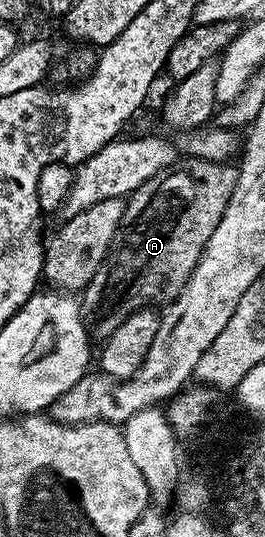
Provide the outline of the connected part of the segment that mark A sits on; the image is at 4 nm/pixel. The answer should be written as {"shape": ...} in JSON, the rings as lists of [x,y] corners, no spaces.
{"shape":[[[194,158],[187,162],[173,166],[162,175],[155,175],[127,196],[122,221],[110,241],[110,249],[79,300],[84,325],[93,340],[108,339],[110,333],[114,333],[114,329],[118,329],[118,325],[138,309],[174,302],[188,284],[188,278],[194,273],[214,229],[218,229],[218,221],[222,221],[222,213],[226,213],[230,193],[234,193],[239,170],[231,162],[215,163]]]}

